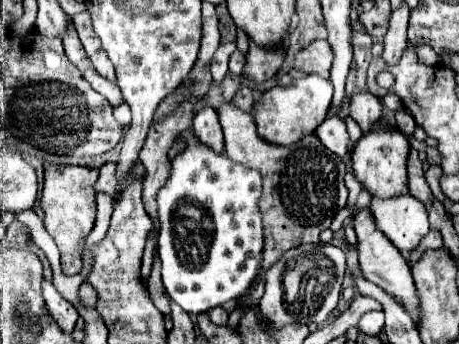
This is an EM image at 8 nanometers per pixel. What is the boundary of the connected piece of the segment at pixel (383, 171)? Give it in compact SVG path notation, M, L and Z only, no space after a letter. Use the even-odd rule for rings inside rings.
M371 131L363 135L351 153L351 169L355 179L371 197L399 197L409 193L407 159L411 145L399 131Z

